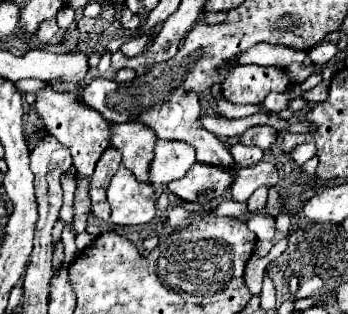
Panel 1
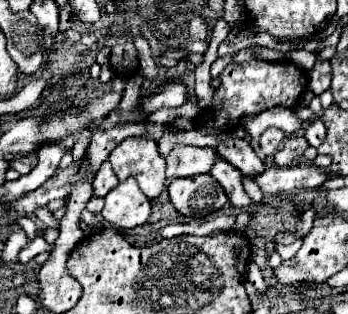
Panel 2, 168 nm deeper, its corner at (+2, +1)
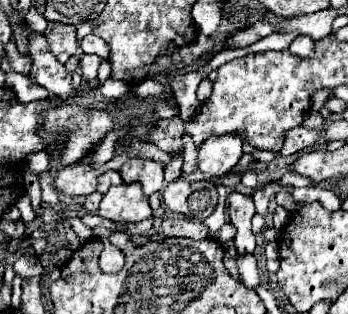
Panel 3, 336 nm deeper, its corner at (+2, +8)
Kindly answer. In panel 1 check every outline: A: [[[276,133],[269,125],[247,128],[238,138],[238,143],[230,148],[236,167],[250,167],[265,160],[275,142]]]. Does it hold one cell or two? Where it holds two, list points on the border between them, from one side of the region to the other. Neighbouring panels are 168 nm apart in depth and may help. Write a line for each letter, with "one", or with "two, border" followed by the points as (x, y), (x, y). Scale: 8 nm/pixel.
A: two, border (238, 143), (255, 145), (267, 152)

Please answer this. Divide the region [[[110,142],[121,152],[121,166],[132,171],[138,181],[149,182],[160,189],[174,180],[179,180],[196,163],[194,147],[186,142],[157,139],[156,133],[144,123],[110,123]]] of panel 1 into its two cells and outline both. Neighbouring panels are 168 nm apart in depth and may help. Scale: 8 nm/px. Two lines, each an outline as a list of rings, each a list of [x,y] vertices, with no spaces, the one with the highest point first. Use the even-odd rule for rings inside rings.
[[[110,123],[110,142],[121,152],[121,166],[132,171],[138,181],[149,182],[148,169],[153,158],[156,133],[144,123]]]
[[[157,139],[148,169],[148,180],[160,189],[179,180],[196,163],[194,147],[186,142]]]

